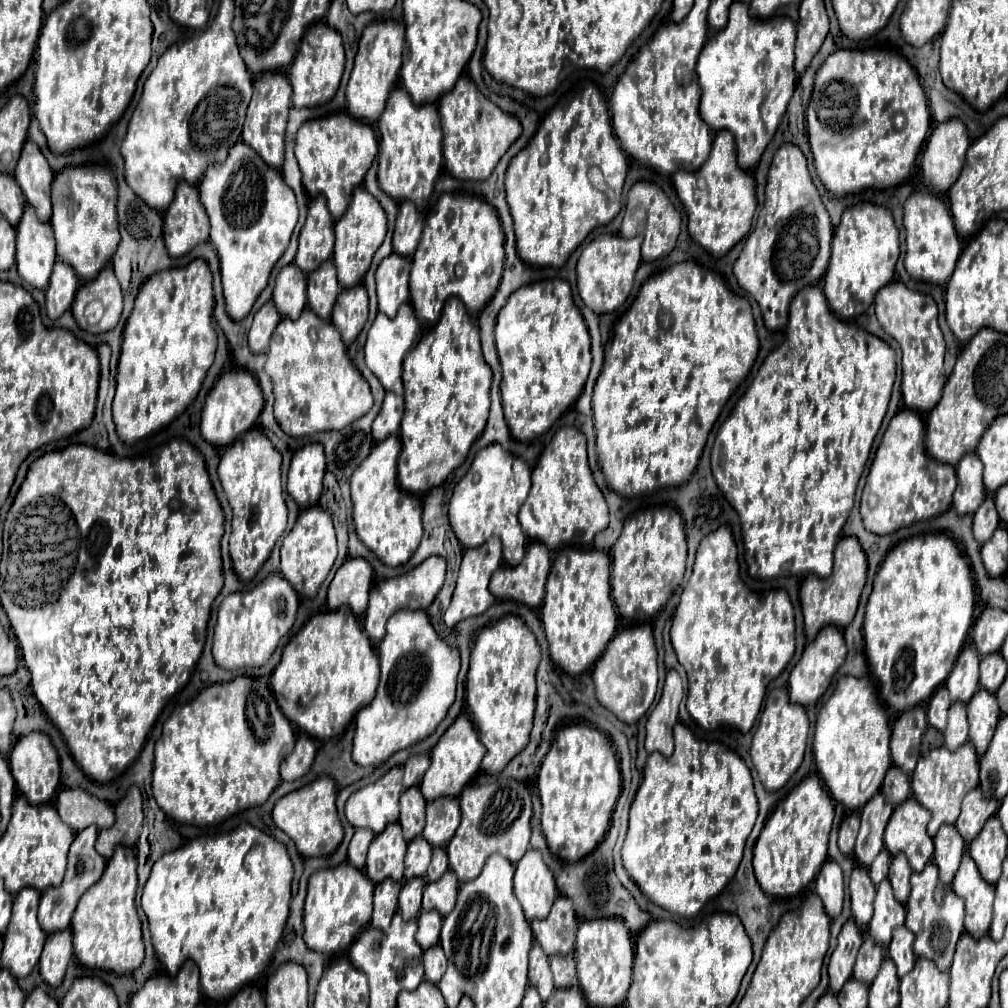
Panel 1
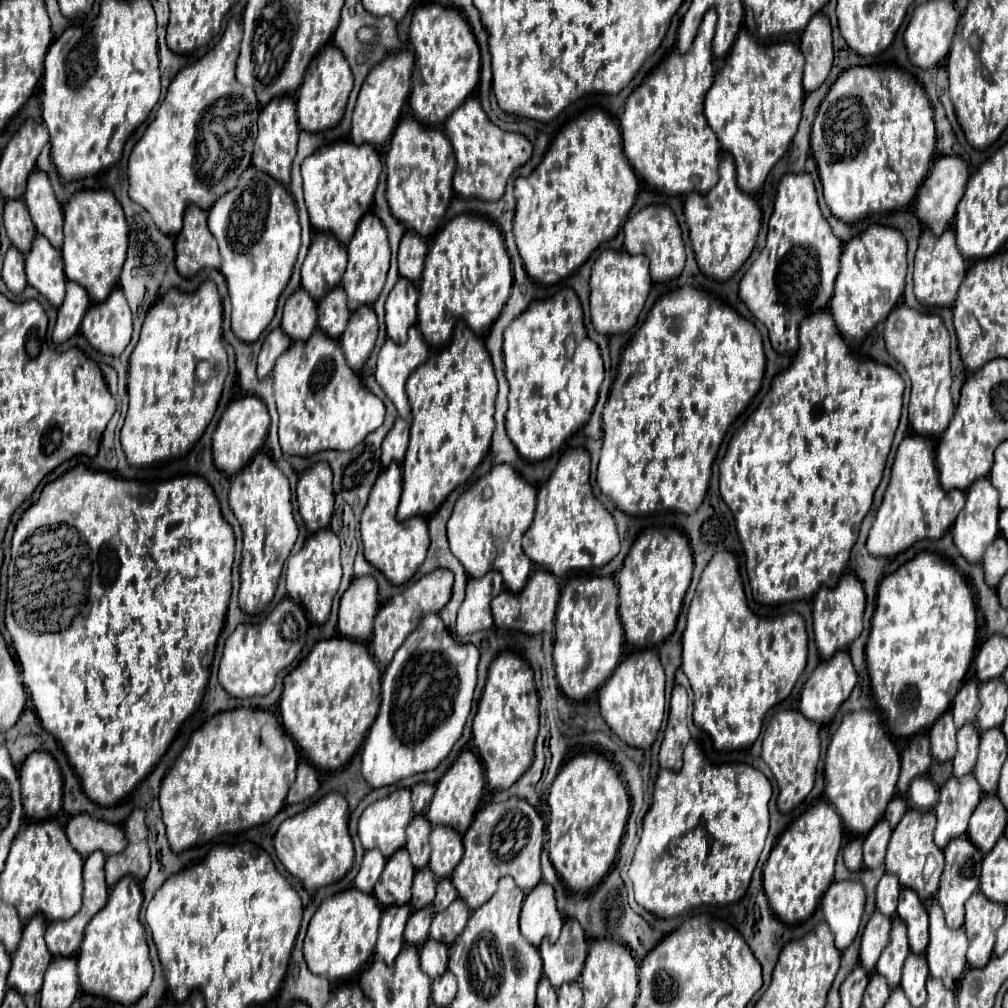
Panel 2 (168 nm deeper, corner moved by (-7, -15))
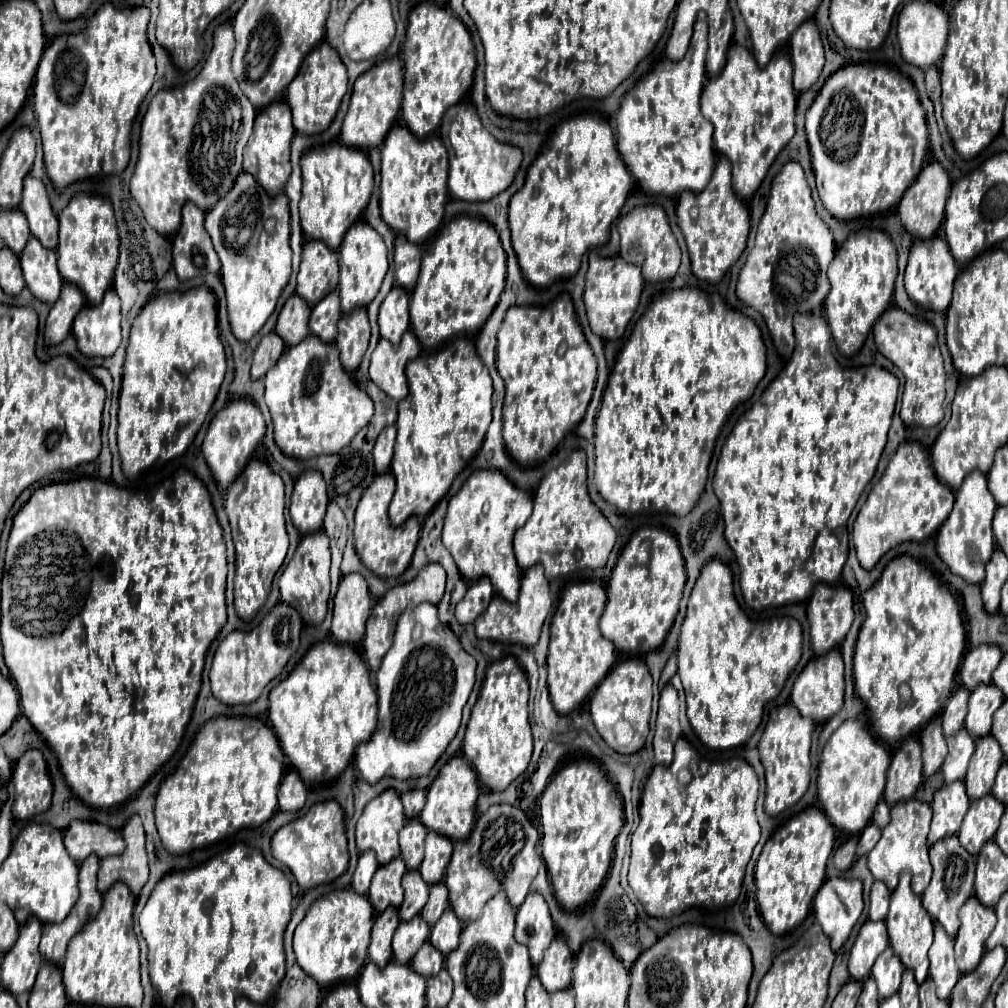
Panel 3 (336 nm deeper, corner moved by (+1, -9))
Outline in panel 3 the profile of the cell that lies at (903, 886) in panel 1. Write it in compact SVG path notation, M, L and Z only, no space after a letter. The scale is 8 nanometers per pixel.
M908 873L900 877L900 883L898 883L896 891L892 893L886 925L888 925L890 947L894 949L894 953L902 961L902 965L914 973L916 981L924 983L926 977L928 977L928 967L930 967L930 963L928 963L928 949L932 945L934 925L932 925L932 919L928 917L928 913L924 913L924 907L920 905L920 897L916 893L912 893Z

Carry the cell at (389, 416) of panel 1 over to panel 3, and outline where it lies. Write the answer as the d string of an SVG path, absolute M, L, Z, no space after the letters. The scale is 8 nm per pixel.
M390 425L386 427L374 447L374 463L376 463L376 473L386 473L390 469L392 453L394 453L394 439L396 439L396 427Z

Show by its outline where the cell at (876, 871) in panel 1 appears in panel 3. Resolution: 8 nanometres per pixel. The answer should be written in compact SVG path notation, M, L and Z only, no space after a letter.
M874 881L870 891L870 919L872 921L884 921L888 913L890 903L890 891L882 881Z

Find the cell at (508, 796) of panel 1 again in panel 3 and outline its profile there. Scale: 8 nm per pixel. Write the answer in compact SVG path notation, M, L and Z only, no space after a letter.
M494 805L488 813L480 815L468 841L454 845L454 855L444 877L444 885L450 893L450 907L456 917L464 923L476 921L482 915L484 905L500 891L504 891L506 901L518 909L542 865L542 857L536 853L536 843L538 831L522 809L512 809L512 805Z

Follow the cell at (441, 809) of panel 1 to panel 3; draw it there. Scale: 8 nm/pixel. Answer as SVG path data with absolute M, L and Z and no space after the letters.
M428 833L426 835L426 857L420 865L420 875L428 885L440 883L444 879L446 865L452 857L454 843L448 841L446 837L440 837L438 833Z

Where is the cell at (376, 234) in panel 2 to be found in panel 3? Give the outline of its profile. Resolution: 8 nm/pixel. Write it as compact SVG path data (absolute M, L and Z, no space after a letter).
M358 221L348 229L340 247L340 283L338 293L342 301L342 311L352 313L356 307L366 307L378 295L384 275L388 271L388 251L384 239L366 223Z

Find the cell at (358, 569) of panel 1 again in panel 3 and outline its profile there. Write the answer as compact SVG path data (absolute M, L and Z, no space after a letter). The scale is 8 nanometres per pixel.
M360 573L342 577L334 599L334 619L332 619L334 639L346 645L360 643L366 631L370 609L372 599L364 577L360 577Z

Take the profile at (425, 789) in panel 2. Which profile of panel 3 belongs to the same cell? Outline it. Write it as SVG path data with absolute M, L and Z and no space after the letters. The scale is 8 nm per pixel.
M414 789L414 791L408 791L400 797L402 797L402 805L404 805L404 817L416 819L426 803L426 793L422 789Z

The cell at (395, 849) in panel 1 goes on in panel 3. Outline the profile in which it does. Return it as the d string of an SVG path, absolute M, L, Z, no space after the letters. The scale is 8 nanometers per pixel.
M396 857L392 863L378 867L376 877L372 879L372 885L370 885L370 893L368 893L376 913L382 913L386 907L398 909L402 905L404 889L400 885L400 879L404 873L406 873L406 865L402 857Z

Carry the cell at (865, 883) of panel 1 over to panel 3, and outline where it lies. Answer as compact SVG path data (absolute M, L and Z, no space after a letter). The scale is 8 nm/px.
M866 921L852 945L848 971L854 981L866 981L876 957L888 947L888 933L884 921Z

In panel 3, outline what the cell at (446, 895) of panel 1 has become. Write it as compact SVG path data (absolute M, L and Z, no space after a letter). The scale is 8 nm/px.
M448 907L444 911L444 915L440 917L440 921L432 927L430 943L436 949L440 949L440 953L444 957L448 957L460 945L460 931L462 931L462 921Z

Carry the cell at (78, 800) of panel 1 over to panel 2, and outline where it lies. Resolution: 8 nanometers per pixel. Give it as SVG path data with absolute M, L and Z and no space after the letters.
M88 813L74 815L66 825L66 835L70 845L84 857L92 851L104 851L106 855L114 855L120 853L128 843L124 831L118 825L94 819Z

